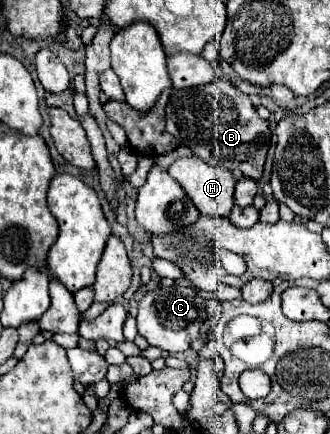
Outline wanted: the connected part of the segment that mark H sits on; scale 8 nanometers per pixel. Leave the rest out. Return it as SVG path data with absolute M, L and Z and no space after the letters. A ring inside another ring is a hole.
M181 157L169 167L169 175L173 175L173 179L177 179L177 183L183 187L183 191L191 197L191 201L203 215L221 217L221 215L231 213L231 209L235 205L235 201L233 201L235 179L233 179L231 171L227 171L223 167L213 167L199 157Z

